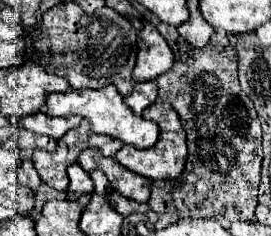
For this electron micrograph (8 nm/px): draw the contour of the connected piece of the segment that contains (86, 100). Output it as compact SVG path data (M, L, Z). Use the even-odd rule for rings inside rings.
M106 86L100 90L68 90L68 92L54 92L48 96L46 100L46 112L50 116L70 116L70 114L80 114L84 116L90 126L92 132L96 134L108 134L114 136L126 144L132 144L136 148L150 148L156 144L158 140L158 124L138 118L130 106L126 106L126 102L122 100L122 96L118 94L116 86Z

